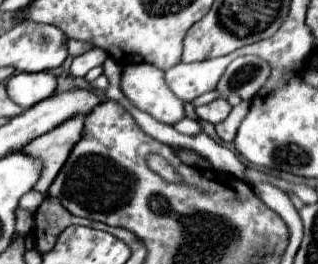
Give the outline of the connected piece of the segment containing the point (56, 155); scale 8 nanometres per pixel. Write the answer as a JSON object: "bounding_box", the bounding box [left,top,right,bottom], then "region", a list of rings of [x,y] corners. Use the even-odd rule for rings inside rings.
{"bounding_box":[21,115,83,193],"region":[[[83,115],[81,117],[73,117],[65,123],[61,123],[57,129],[37,137],[35,141],[31,141],[29,145],[25,145],[21,151],[25,151],[27,155],[35,157],[41,161],[43,171],[39,181],[35,183],[35,191],[39,193],[47,193],[49,185],[53,183],[53,179],[57,177],[59,169],[63,167],[67,155],[71,153],[73,145],[79,141],[81,137],[81,129],[83,129]]]}

